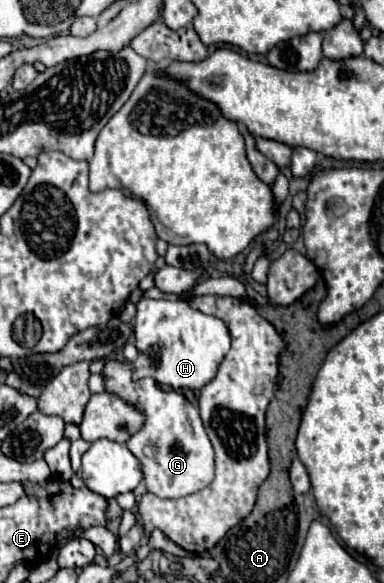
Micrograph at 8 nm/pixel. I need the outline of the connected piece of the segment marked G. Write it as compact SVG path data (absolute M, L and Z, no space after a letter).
M107 360L101 374L105 392L119 396L125 404L135 406L145 416L141 430L127 440L127 448L141 460L147 490L159 498L181 498L203 490L213 480L215 460L199 410L181 392L161 388L153 378L141 378L135 382L127 362Z

